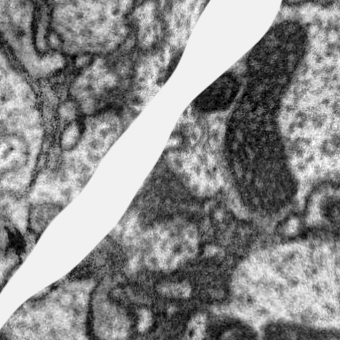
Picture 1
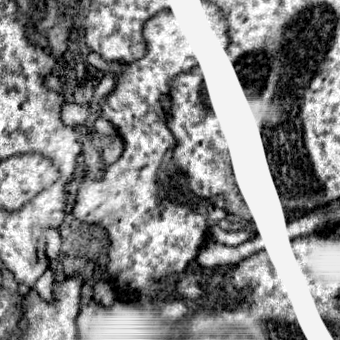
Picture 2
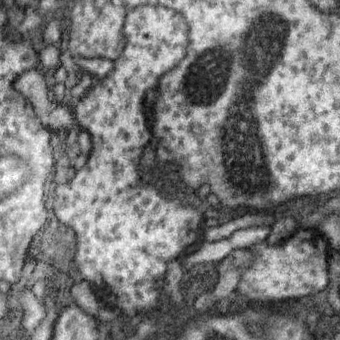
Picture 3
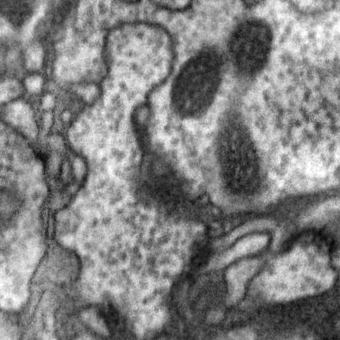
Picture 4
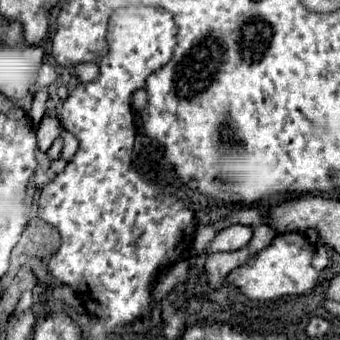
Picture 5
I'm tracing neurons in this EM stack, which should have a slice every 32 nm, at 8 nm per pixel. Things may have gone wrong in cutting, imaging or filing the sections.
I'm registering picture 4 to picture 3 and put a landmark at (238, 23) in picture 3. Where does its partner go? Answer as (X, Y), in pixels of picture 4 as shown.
(220, 32)

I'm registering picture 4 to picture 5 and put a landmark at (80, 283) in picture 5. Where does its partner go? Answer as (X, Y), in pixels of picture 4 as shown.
(103, 305)

